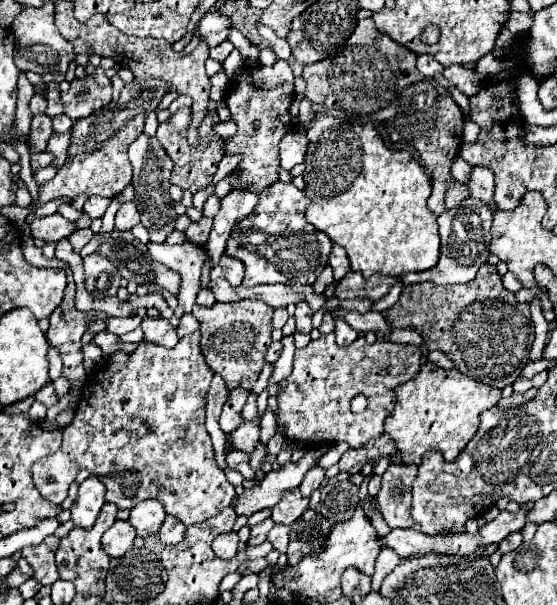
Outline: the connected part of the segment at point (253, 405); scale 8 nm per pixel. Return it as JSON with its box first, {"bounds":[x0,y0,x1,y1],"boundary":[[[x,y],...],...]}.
{"bounds":[241,391,261,423],"boundary":[[[253,391],[249,393],[247,405],[243,407],[241,417],[243,417],[243,421],[245,421],[245,423],[247,423],[247,421],[259,421],[259,419],[261,419],[261,415],[259,415],[259,411],[257,411],[257,395],[255,395]]]}

